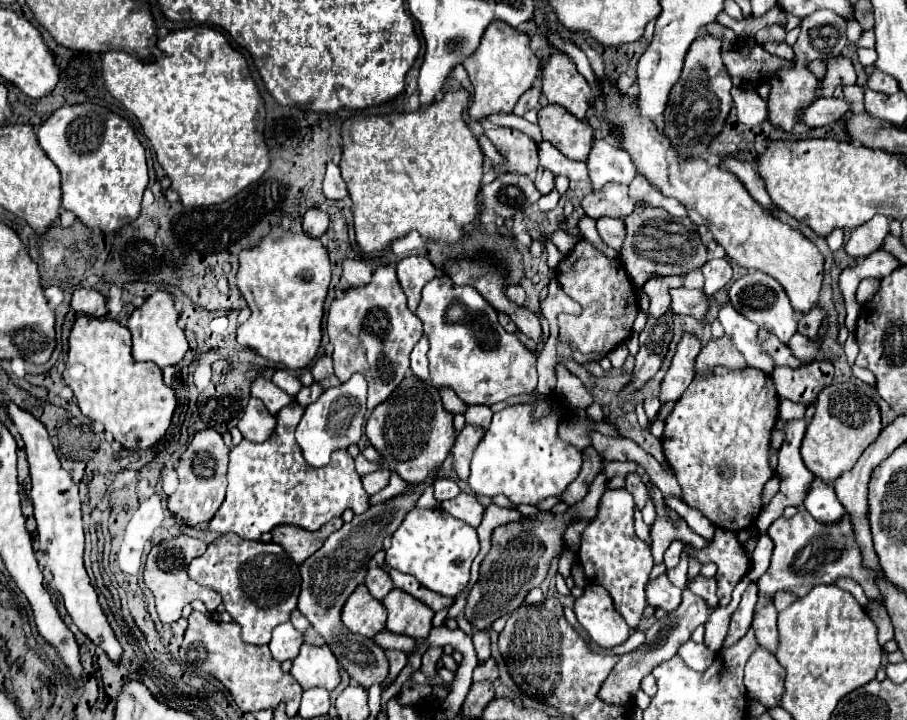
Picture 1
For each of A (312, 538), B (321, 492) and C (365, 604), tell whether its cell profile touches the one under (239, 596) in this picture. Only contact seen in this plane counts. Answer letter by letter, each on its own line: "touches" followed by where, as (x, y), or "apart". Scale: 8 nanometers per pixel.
A: touches (285, 551)
B: touches (239, 536)
C: apart

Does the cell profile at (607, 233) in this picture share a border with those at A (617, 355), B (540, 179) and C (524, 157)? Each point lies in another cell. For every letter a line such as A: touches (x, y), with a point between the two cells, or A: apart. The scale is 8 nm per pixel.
A: apart
B: apart
C: apart

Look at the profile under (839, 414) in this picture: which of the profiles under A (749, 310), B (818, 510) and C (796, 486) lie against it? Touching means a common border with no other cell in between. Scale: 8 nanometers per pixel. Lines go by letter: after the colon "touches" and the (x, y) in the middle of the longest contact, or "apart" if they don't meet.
A: apart
B: touches (823, 481)
C: touches (800, 453)

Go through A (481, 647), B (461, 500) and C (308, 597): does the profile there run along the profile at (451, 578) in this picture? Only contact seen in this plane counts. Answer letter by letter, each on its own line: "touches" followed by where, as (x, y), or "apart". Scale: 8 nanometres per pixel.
A: apart
B: touches (457, 517)
C: touches (401, 521)

